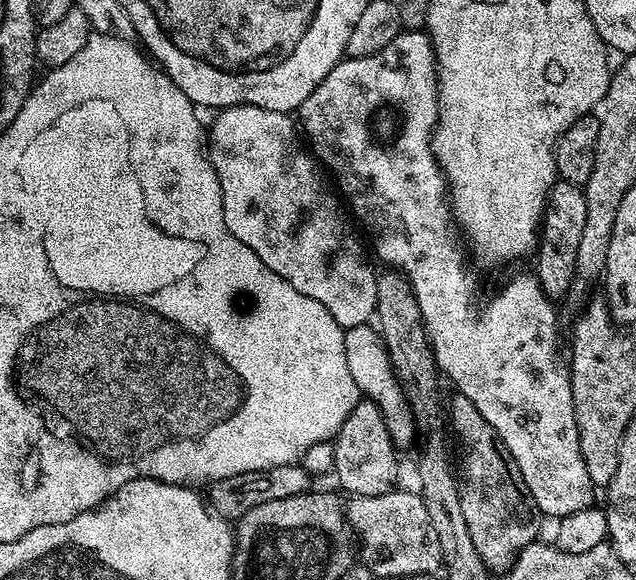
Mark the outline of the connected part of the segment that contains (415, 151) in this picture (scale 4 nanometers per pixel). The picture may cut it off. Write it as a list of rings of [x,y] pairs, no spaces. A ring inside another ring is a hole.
[[[403,30],[396,38],[392,38],[392,42],[388,42],[388,46],[384,46],[384,50],[380,50],[376,54],[364,58],[356,58],[355,56],[343,58],[326,75],[324,82],[320,82],[320,86],[316,86],[316,90],[312,90],[312,94],[308,98],[304,98],[296,116],[313,155],[320,158],[328,172],[328,167],[330,167],[331,173],[329,172],[329,175],[331,177],[334,175],[338,179],[337,191],[341,193],[344,200],[344,195],[346,195],[347,201],[345,200],[345,203],[347,205],[350,203],[354,207],[359,222],[370,231],[370,240],[374,243],[375,254],[387,264],[387,269],[401,274],[410,284],[430,338],[430,346],[434,351],[439,373],[446,380],[447,378],[450,379],[458,387],[456,389],[457,395],[468,398],[468,402],[472,402],[476,406],[476,410],[480,410],[480,414],[484,414],[484,418],[490,423],[492,430],[496,430],[496,434],[502,440],[502,445],[506,447],[510,457],[518,461],[520,474],[524,478],[532,498],[536,498],[539,512],[546,518],[550,518],[550,516],[561,518],[591,507],[595,503],[596,485],[588,474],[588,466],[584,466],[584,454],[580,450],[580,434],[576,426],[576,410],[572,398],[570,370],[564,359],[563,349],[562,352],[558,349],[558,312],[554,309],[557,308],[555,301],[548,299],[540,286],[537,275],[534,274],[514,276],[495,296],[481,300],[478,297],[478,280],[470,273],[470,268],[466,265],[466,256],[462,253],[464,240],[452,215],[446,175],[442,172],[442,167],[438,165],[438,159],[434,157],[434,130],[438,126],[438,57],[434,54],[434,47],[429,35],[422,30]]]

